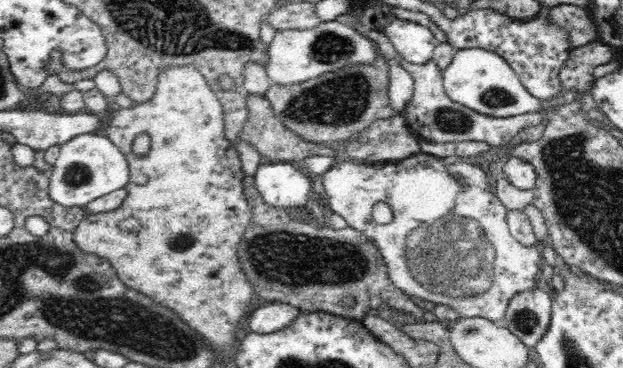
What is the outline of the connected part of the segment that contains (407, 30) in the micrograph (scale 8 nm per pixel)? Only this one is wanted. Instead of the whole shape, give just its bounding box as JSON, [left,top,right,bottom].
[385,20,439,65]

